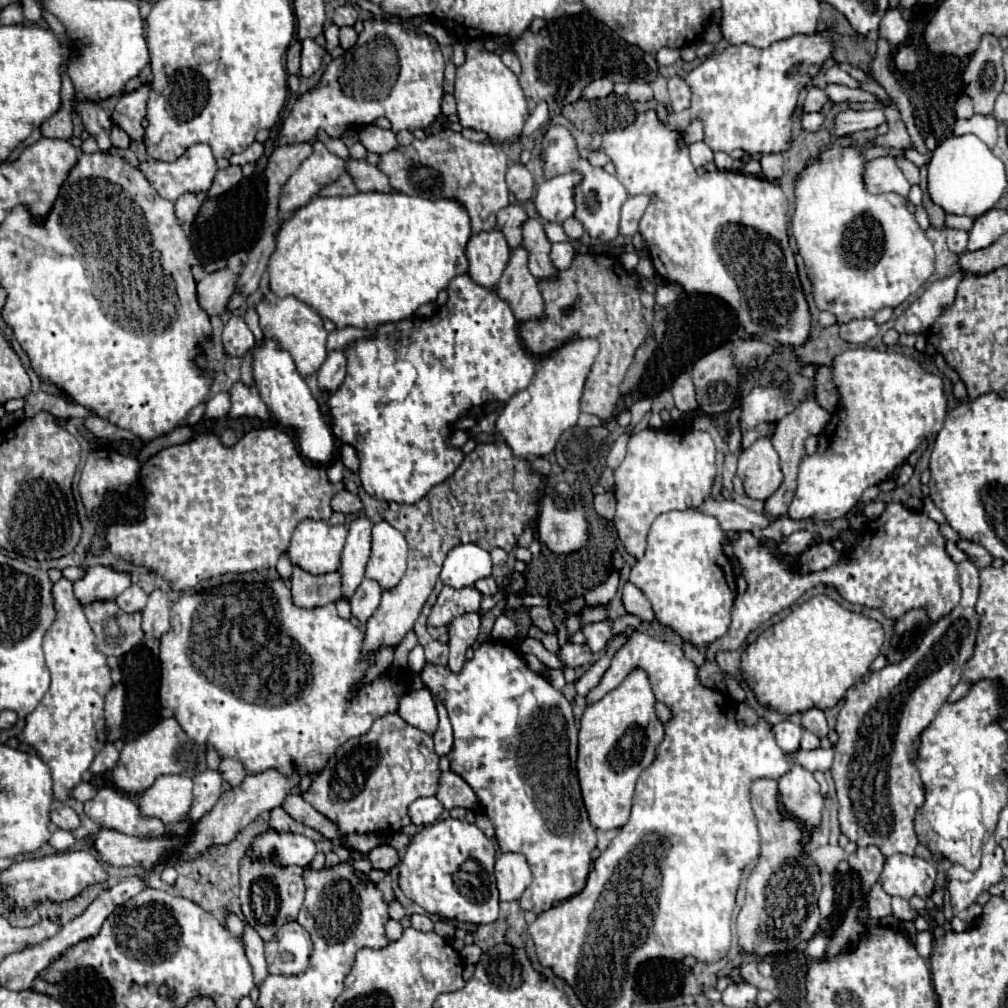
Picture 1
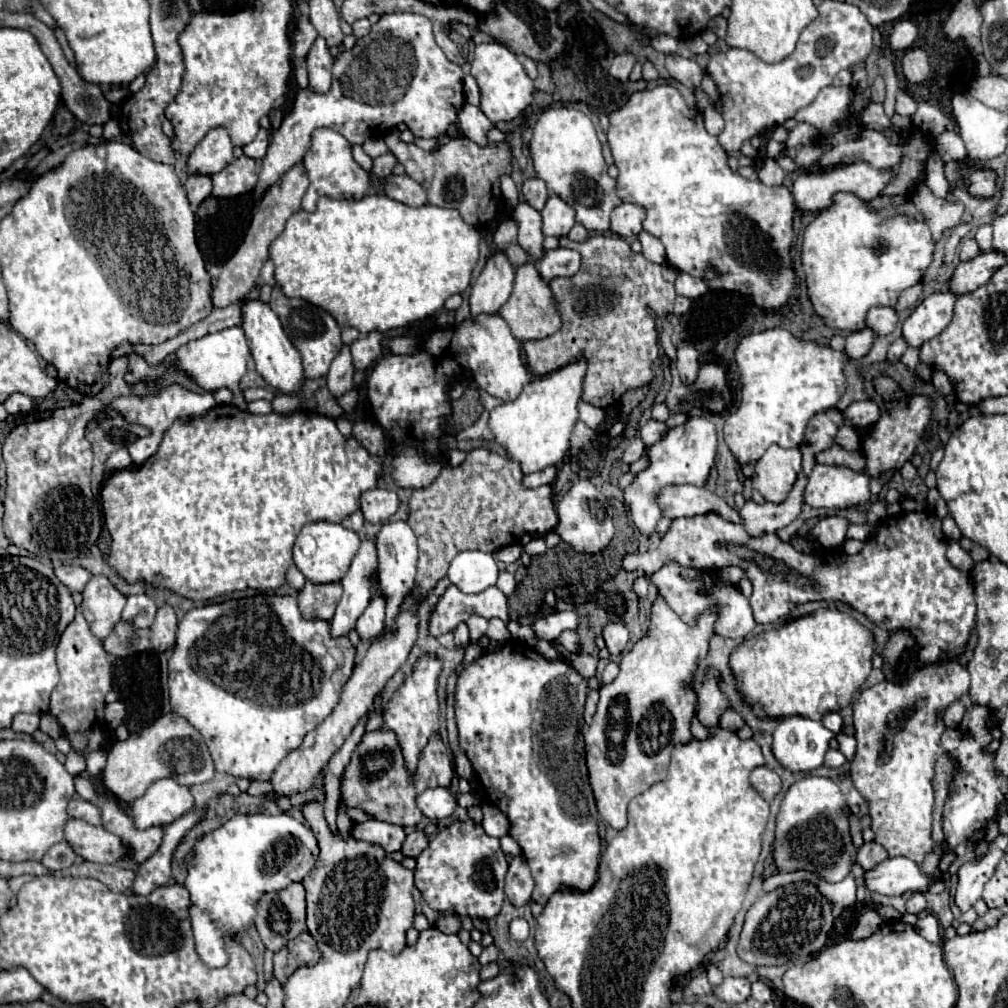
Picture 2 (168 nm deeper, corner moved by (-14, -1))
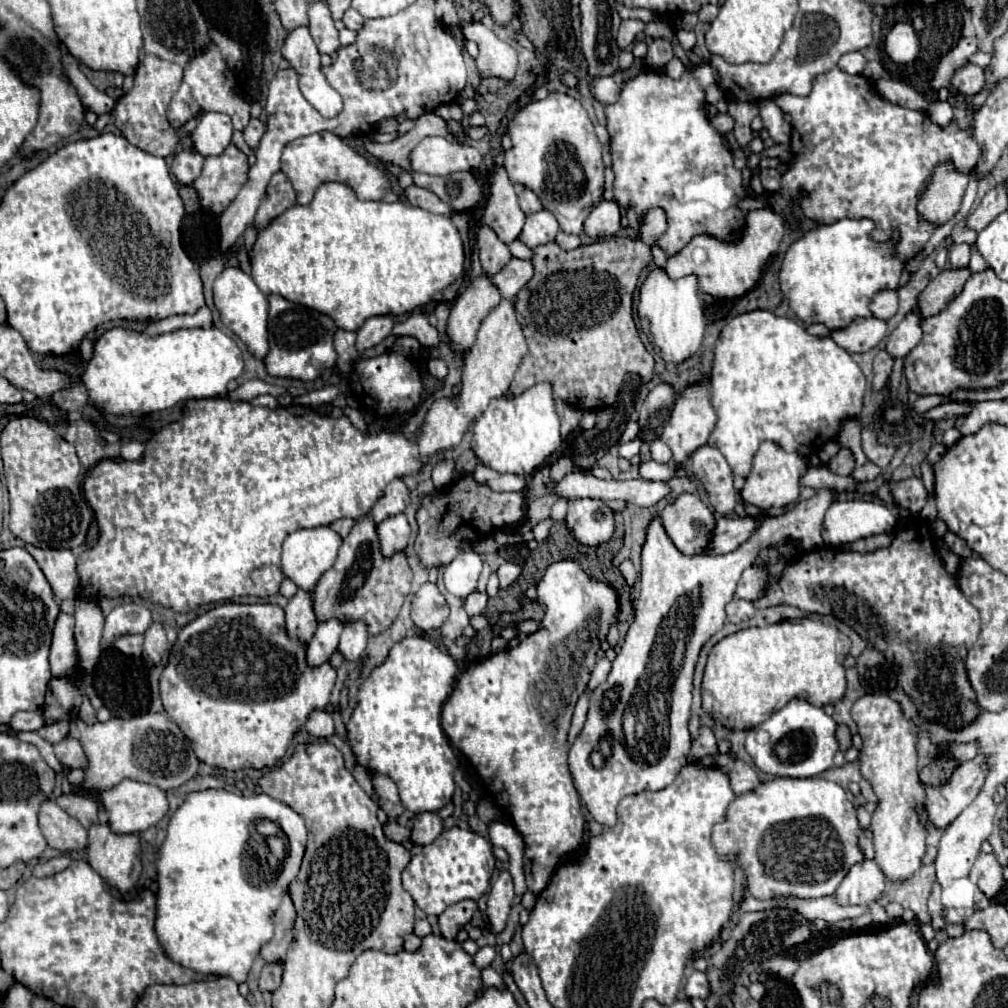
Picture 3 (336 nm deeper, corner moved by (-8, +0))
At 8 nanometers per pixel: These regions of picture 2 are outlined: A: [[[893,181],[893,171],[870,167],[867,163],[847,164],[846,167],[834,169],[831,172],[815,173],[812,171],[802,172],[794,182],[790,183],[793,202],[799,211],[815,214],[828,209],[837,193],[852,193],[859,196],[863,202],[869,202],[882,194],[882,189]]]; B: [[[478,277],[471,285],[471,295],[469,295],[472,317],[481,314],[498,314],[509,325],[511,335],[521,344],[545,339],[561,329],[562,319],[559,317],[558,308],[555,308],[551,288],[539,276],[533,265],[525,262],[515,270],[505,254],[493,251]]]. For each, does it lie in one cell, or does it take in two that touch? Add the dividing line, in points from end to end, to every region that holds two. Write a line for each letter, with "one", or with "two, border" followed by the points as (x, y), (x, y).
A: one
B: two, border (516, 270), (510, 295), (498, 309), (498, 313)

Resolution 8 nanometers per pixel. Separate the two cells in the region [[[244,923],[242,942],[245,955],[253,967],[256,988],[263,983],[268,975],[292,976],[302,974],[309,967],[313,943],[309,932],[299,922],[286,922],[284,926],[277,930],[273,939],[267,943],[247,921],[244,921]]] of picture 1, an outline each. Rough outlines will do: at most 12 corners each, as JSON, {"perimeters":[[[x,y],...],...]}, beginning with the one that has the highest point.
{"perimeters":[[[244,921],[243,947],[256,988],[269,975],[265,942]],[[286,922],[264,946],[269,975],[302,974],[309,932]]]}

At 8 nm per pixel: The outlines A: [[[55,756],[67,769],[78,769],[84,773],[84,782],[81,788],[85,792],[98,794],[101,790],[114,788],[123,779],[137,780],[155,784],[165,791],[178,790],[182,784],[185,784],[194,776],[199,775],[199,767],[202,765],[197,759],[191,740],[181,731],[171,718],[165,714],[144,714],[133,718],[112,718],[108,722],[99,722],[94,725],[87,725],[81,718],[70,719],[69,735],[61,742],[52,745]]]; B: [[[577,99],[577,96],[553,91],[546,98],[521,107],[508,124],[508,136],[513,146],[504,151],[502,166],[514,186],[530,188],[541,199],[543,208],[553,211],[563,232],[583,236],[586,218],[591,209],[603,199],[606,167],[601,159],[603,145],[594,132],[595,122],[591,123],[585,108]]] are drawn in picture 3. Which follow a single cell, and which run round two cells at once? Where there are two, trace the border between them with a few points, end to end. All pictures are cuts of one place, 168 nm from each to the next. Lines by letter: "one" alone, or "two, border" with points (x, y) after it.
A: two, border (69, 735), (80, 743), (86, 754), (87, 769), (84, 773)
B: one

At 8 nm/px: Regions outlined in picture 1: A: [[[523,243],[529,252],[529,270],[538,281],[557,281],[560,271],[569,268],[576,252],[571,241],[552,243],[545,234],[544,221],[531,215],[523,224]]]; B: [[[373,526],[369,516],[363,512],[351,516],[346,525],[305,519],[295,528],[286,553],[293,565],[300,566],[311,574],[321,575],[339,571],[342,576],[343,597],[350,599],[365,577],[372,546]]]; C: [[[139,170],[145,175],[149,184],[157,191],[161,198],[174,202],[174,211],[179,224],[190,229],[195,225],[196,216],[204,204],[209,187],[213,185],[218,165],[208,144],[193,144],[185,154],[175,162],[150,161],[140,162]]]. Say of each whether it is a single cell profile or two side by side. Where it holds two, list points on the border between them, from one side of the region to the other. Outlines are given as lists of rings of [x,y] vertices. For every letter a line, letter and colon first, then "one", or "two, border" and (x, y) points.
A: two, border (552, 243), (550, 257), (552, 263), (560, 270)
B: two, border (347, 524), (347, 535), (338, 570)
C: two, border (203, 196), (187, 192), (174, 203)

